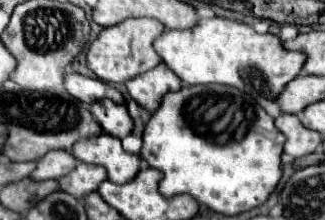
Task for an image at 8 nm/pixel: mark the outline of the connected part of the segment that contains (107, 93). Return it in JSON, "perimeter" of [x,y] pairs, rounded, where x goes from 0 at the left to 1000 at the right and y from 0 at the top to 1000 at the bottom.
{"perimeter":[[[206,323],[200,405],[212,414],[212,432],[225,432],[243,459],[274,468],[274,477],[292,468],[292,459],[311,459],[311,450],[342,450],[354,468],[385,468],[378,432],[354,395],[342,395],[335,377],[243,341],[231,323]]]}

